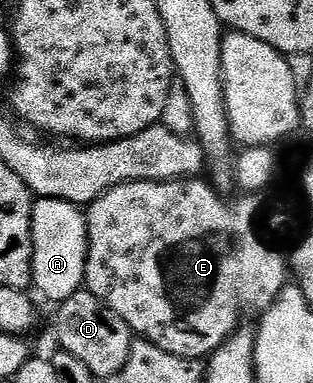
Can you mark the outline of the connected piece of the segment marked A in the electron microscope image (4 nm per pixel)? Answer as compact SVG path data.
M39 198L31 207L33 264L31 280L49 301L61 304L84 289L87 277L87 216L74 202Z

